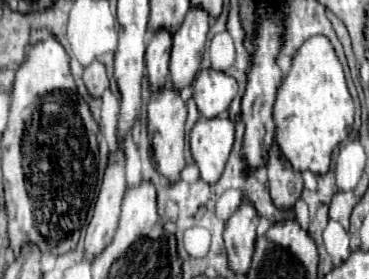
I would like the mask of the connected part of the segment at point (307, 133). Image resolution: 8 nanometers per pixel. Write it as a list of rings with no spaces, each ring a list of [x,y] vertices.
[[[315,35],[307,39],[299,51],[293,57],[291,71],[283,79],[281,87],[277,89],[277,101],[273,109],[273,119],[277,125],[275,141],[281,147],[281,153],[287,157],[287,161],[295,167],[295,171],[313,171],[313,173],[327,173],[331,163],[333,149],[347,139],[347,131],[353,125],[353,101],[347,89],[347,81],[343,75],[343,67],[339,63],[339,57],[335,55],[335,49],[331,47],[331,41],[325,35]]]

